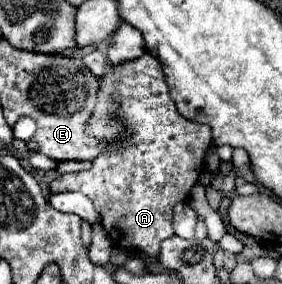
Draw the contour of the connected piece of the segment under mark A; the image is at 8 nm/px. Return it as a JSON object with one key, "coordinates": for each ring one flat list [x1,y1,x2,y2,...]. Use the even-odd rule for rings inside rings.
{"coordinates":[[145,53,141,59,125,63,123,67,113,67,101,79,99,101,95,107,95,115,87,125,87,133,103,139,115,139,115,147,99,155,89,171,65,173,49,183,49,189,55,193,79,191,87,195,95,203,95,209,101,215,101,223,111,235,115,247,137,247,155,257,159,253,161,241,173,237,173,207,189,197,189,189,197,183,199,173,203,171,205,151,211,143,211,127,179,115,173,99,169,97,169,87,165,83,161,63]]}

